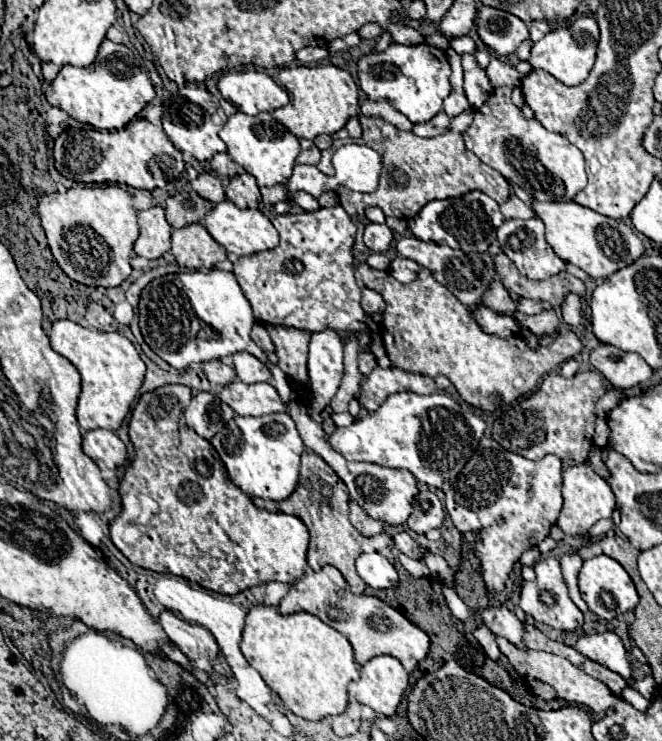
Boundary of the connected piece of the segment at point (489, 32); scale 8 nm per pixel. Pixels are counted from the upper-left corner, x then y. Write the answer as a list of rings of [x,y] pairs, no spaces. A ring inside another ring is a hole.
[[[488,6],[478,10],[476,30],[482,42],[502,56],[512,54],[516,46],[528,38],[528,26],[520,18]]]

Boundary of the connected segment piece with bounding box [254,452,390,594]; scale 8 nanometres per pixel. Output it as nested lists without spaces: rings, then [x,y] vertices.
[[[314,452],[302,454],[302,466],[300,466],[300,482],[298,488],[286,498],[286,500],[262,500],[254,498],[254,504],[258,508],[264,508],[268,512],[282,510],[284,514],[298,516],[310,530],[310,548],[308,548],[308,564],[314,572],[318,572],[322,566],[330,564],[338,568],[344,576],[344,580],[350,584],[350,590],[354,594],[362,594],[366,584],[360,580],[360,576],[354,570],[354,562],[360,554],[370,550],[380,551],[388,546],[390,538],[384,532],[374,538],[366,538],[350,524],[350,496],[344,486],[344,482],[336,476],[336,472]]]

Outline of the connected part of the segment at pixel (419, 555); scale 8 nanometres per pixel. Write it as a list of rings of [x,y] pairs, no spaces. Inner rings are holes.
[[[398,532],[394,538],[394,546],[398,548],[398,552],[414,558],[414,560],[422,560],[424,554],[428,552],[424,546],[420,546],[408,532]]]

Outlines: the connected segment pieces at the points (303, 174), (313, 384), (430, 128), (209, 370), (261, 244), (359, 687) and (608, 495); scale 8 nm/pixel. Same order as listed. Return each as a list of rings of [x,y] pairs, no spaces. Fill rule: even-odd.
[[[296,164],[294,172],[288,180],[290,192],[304,190],[304,192],[312,194],[314,198],[318,198],[322,192],[336,190],[336,188],[338,188],[338,182],[334,176],[326,176],[316,166],[308,166],[308,164]]]
[[[326,328],[326,332],[314,332],[310,338],[310,354],[308,354],[308,376],[310,396],[308,399],[313,419],[321,424],[328,416],[330,403],[340,378],[344,374],[344,344],[334,328]]]
[[[438,112],[432,120],[428,120],[426,124],[416,124],[412,128],[412,132],[416,136],[422,136],[422,138],[434,138],[434,136],[440,136],[448,130],[450,126],[450,118],[446,116],[446,112]]]
[[[208,360],[208,362],[204,362],[202,370],[208,376],[208,380],[210,380],[212,386],[226,386],[232,380],[236,380],[234,368],[228,366],[228,364],[224,364],[224,362],[220,362],[220,360]]]
[[[224,200],[224,202],[216,204],[206,214],[206,218],[204,218],[202,224],[210,232],[210,236],[220,246],[224,246],[226,252],[234,252],[236,256],[252,256],[252,254],[258,254],[258,252],[264,252],[264,250],[272,250],[272,248],[276,248],[280,244],[278,230],[274,228],[274,224],[270,222],[268,216],[264,216],[260,210],[238,208],[230,200]]]
[[[376,656],[360,668],[358,682],[350,684],[350,696],[380,716],[394,716],[406,688],[404,666],[392,656]]]
[[[576,464],[568,466],[564,470],[564,484],[562,484],[562,496],[564,496],[564,508],[558,516],[558,526],[566,536],[584,536],[586,530],[596,524],[598,520],[612,518],[616,498],[612,488],[604,478],[600,478],[588,464]]]

